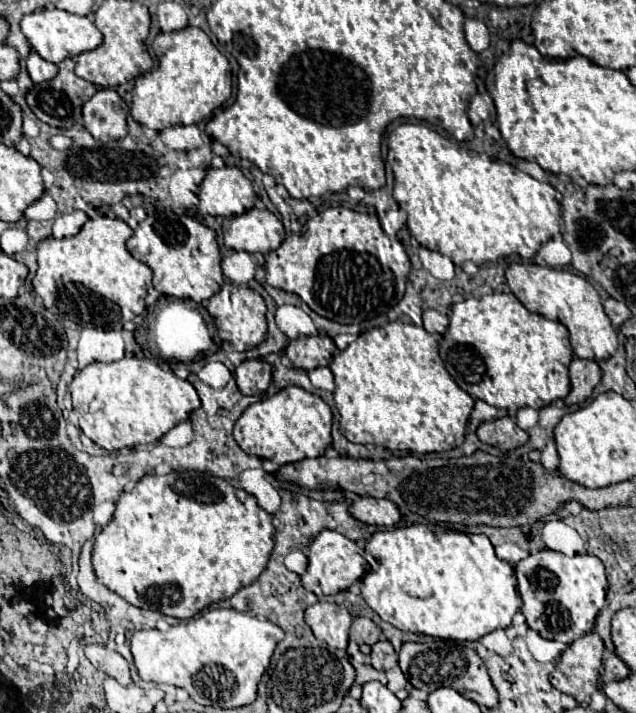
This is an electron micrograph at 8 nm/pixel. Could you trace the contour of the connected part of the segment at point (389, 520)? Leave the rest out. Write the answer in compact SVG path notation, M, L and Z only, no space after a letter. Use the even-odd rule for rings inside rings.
M359 497L351 505L351 515L355 519L367 523L367 525L379 525L379 527L395 527L401 519L401 511L393 501L387 499L375 499L375 497Z

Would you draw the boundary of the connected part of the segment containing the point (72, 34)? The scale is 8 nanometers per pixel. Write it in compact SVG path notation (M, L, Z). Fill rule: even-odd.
M41 9L31 15L25 15L23 23L21 23L21 31L23 31L23 35L27 35L27 41L31 43L31 47L45 61L51 61L55 65L59 65L67 57L75 59L83 51L97 49L103 41L101 31L93 25L93 21L89 17L79 17L79 15L73 15L67 11L59 11L59 9L51 9L51 11Z

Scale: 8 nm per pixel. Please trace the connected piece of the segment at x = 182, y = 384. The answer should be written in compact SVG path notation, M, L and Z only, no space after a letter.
M137 357L87 365L75 373L69 391L81 431L107 451L155 443L199 407L199 395L189 381L179 379L173 371L163 371L151 359Z

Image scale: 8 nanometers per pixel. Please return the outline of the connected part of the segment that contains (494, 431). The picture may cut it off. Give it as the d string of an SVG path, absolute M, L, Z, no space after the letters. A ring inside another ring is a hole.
M501 417L495 421L481 423L477 427L477 437L483 443L493 445L501 451L511 451L511 449L527 443L527 439L529 439L529 435L517 427L513 417Z

